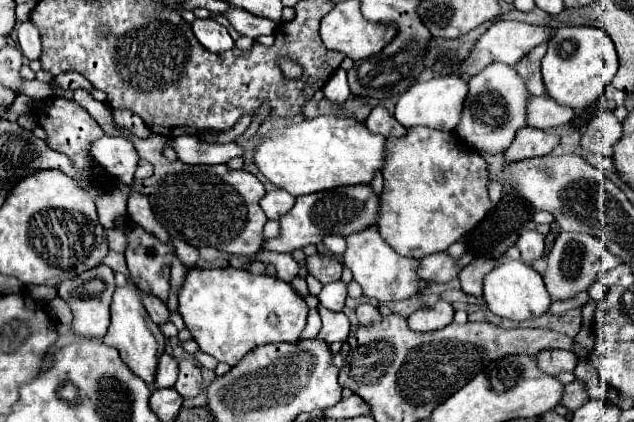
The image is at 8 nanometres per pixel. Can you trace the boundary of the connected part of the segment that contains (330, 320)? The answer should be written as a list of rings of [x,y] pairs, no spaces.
[[[323,306],[317,308],[319,316],[323,320],[323,326],[317,334],[319,340],[323,340],[325,344],[333,344],[333,342],[345,342],[349,336],[349,320],[343,312],[335,312],[331,314],[331,310],[325,310]]]

